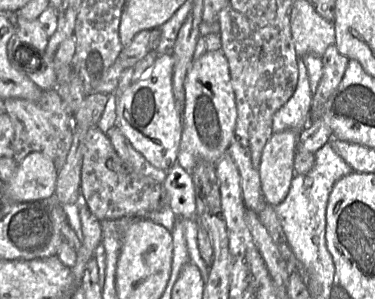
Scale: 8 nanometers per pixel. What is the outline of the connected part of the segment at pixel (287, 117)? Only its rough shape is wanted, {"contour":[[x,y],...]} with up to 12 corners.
{"contour":[[303,57],[298,83],[274,114],[273,133],[302,130],[310,122],[313,95]]}

